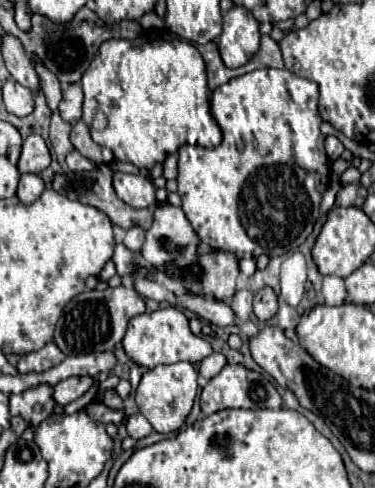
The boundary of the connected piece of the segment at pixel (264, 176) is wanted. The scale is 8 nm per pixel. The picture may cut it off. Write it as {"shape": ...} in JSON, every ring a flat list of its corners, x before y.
{"shape":[[257,69,257,71,245,73,241,77,235,77,229,83,225,83,225,85,221,85,211,92,210,111,213,117,217,119,221,131,223,131,223,141,221,141,221,145,213,148,204,148,199,145,182,146,178,150,178,174,176,178,178,183,177,193,181,195,185,217,191,223,197,237,201,239,201,243,205,243,209,247,233,251,239,259,251,259,251,257,255,259,263,253,267,253,269,257,277,257,277,255,285,255,289,251,295,251,311,235,313,225,319,217,321,197,323,197,323,193,327,189,327,183,329,183,329,159,327,159,325,147,323,147,325,137,319,131,321,117,319,117,319,111,317,111,317,99,319,99,319,85,315,81,297,77,287,69]]}

